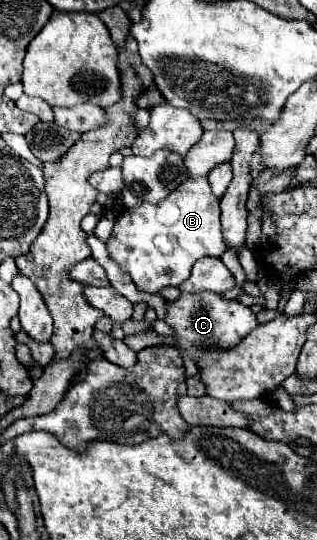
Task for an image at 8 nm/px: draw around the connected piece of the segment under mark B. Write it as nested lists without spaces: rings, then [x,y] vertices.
[[[192,178],[182,182],[174,192],[170,192],[162,202],[150,204],[144,202],[140,206],[128,208],[118,216],[112,236],[108,238],[106,246],[110,256],[132,276],[138,290],[156,294],[164,286],[180,286],[188,276],[198,258],[204,256],[222,256],[226,246],[220,232],[220,206],[218,198],[210,192],[208,178]]]

